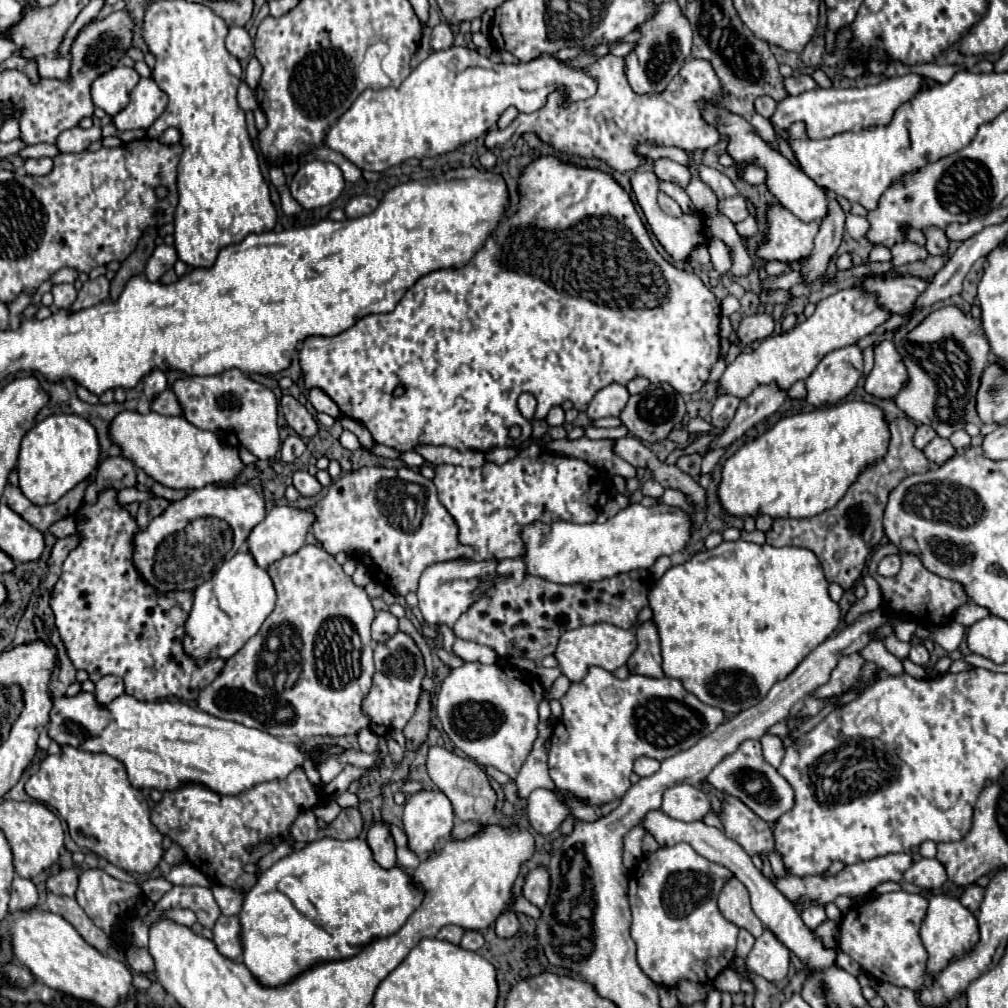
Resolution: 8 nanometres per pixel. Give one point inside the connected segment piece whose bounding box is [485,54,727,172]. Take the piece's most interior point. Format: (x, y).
(600, 127)

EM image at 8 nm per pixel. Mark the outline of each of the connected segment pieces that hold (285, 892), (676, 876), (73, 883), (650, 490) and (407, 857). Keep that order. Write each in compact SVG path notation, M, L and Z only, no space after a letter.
M315 840L265 870L245 896L239 914L243 926L243 962L261 984L285 984L289 976L297 976L313 960L343 960L355 956L371 940L391 936L419 908L423 896L425 892L413 882L407 870L401 866L381 868L365 840Z
M687 842L659 848L647 854L629 876L629 906L631 906L631 938L637 944L637 964L645 976L649 976L657 986L675 986L679 980L693 982L713 982L715 976L729 968L735 958L735 944L739 928L727 922L719 908L717 898L733 872L721 864L705 860Z
M73 868L61 870L59 874L47 878L47 892L51 892L51 894L73 898L75 890L77 890L77 872Z
M647 478L645 482L643 482L643 486L641 486L641 492L643 492L643 496L651 496L651 498L661 498L663 496L663 492L665 492L665 488L657 482L657 480L653 480L653 478Z
M397 848L397 862L399 862L401 866L407 866L407 868L415 870L415 868L419 866L419 862L421 862L421 856L415 854L415 852L409 850L409 848Z

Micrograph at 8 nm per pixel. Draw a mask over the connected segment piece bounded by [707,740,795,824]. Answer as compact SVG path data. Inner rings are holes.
M747 740L745 744L741 744L741 748L737 748L737 752L733 752L733 756L721 760L721 764L717 764L717 768L713 768L713 772L707 776L707 780L717 790L739 798L769 824L775 824L795 804L793 788L769 762L765 762L761 754L761 744L757 740Z

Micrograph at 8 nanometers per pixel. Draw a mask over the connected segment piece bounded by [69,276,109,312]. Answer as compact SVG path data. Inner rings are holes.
M99 276L95 280L87 280L83 284L83 288L79 290L79 294L69 310L73 310L73 312L85 310L85 308L91 308L95 304L101 304L107 298L109 298L109 280L105 276Z

